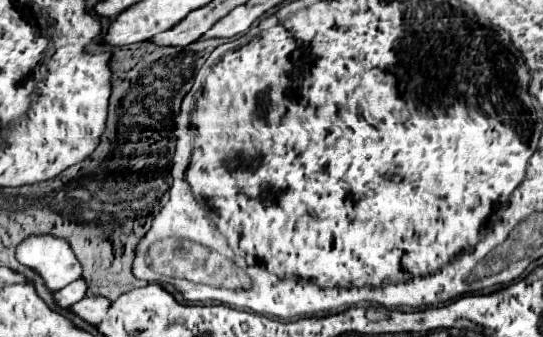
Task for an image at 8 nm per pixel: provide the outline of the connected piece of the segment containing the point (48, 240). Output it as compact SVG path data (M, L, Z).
M51 234L29 236L29 240L23 240L17 246L17 260L39 272L51 290L61 290L83 276L83 266L71 244Z

